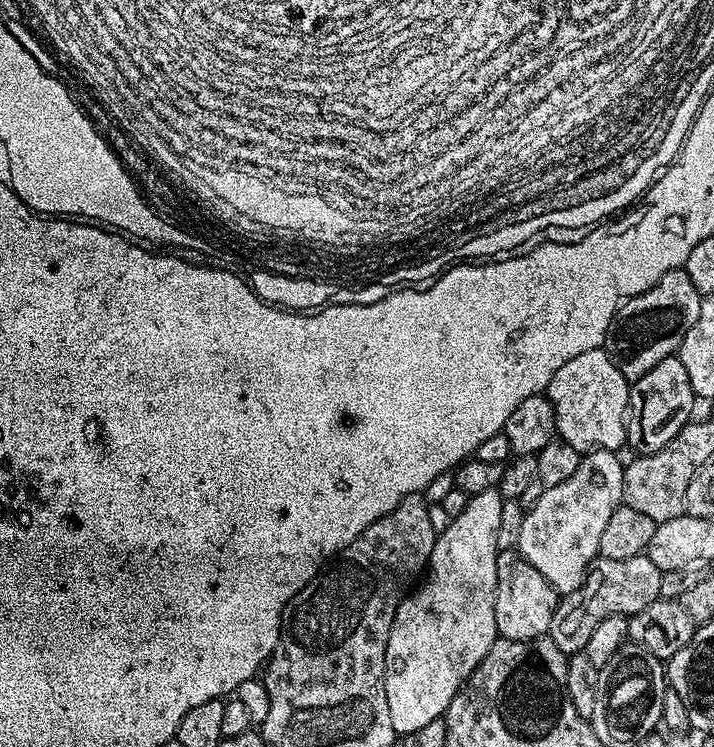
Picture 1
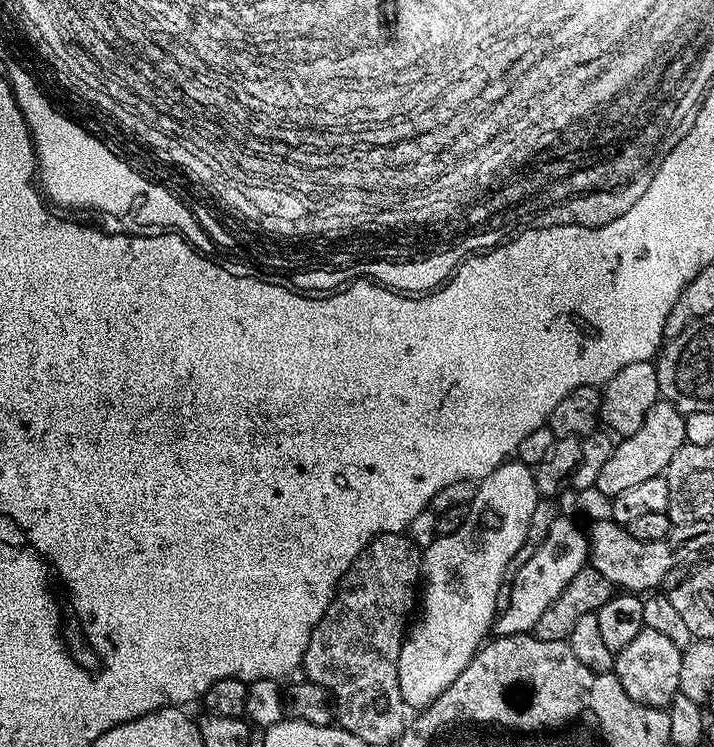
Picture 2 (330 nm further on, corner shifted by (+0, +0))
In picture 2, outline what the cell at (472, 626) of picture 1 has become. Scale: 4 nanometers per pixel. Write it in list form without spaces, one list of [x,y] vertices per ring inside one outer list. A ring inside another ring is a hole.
[[[505,462],[499,464],[494,471],[486,477],[485,480],[479,481],[476,485],[476,497],[473,498],[472,503],[468,505],[468,514],[462,526],[457,532],[450,535],[438,536],[432,544],[421,553],[421,584],[420,584],[420,611],[422,614],[420,620],[417,622],[415,628],[409,631],[408,637],[404,640],[402,647],[399,650],[398,660],[398,684],[399,690],[402,691],[402,698],[407,707],[416,708],[415,710],[423,710],[437,700],[450,686],[450,682],[454,682],[462,670],[469,665],[476,652],[478,652],[489,635],[487,632],[491,631],[495,618],[498,614],[497,598],[498,590],[503,587],[505,583],[504,574],[509,571],[511,567],[514,554],[518,550],[518,546],[522,546],[522,542],[526,542],[526,530],[530,530],[530,518],[534,515],[534,506],[538,499],[536,491],[536,473],[527,464],[519,462]]]

